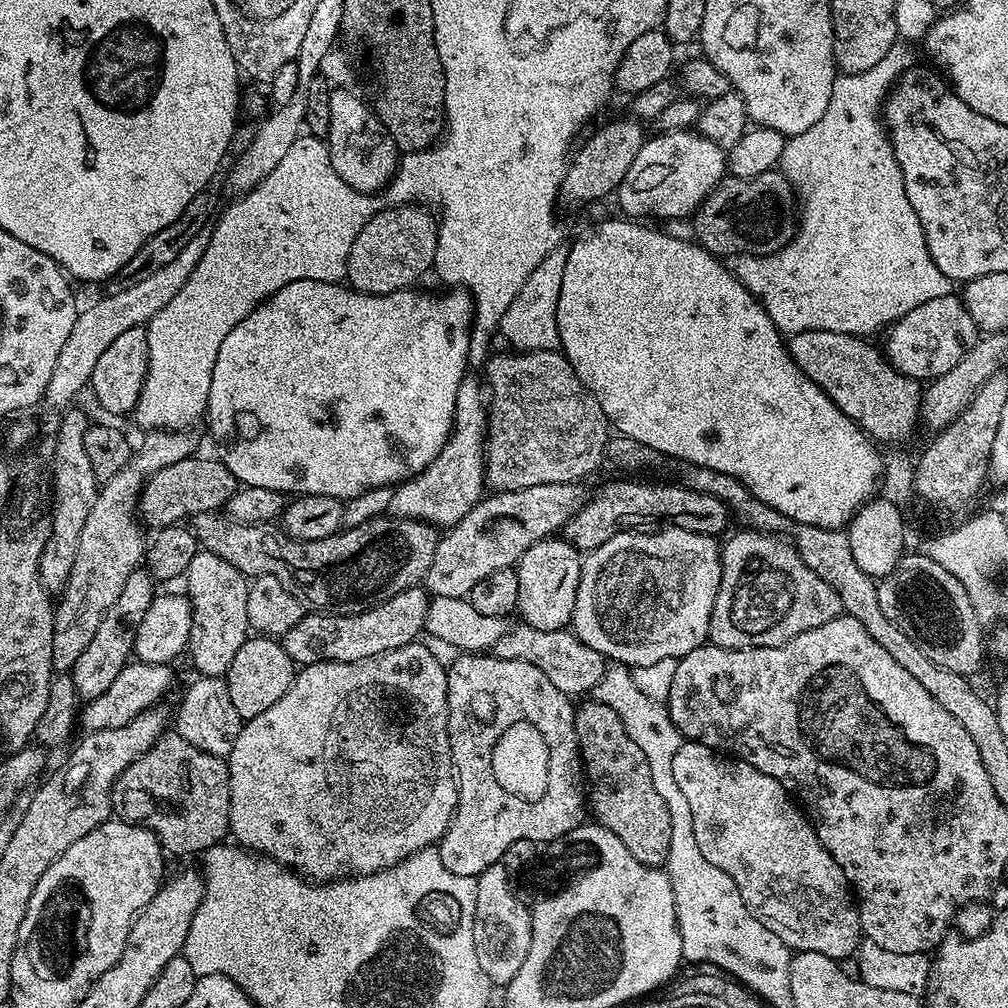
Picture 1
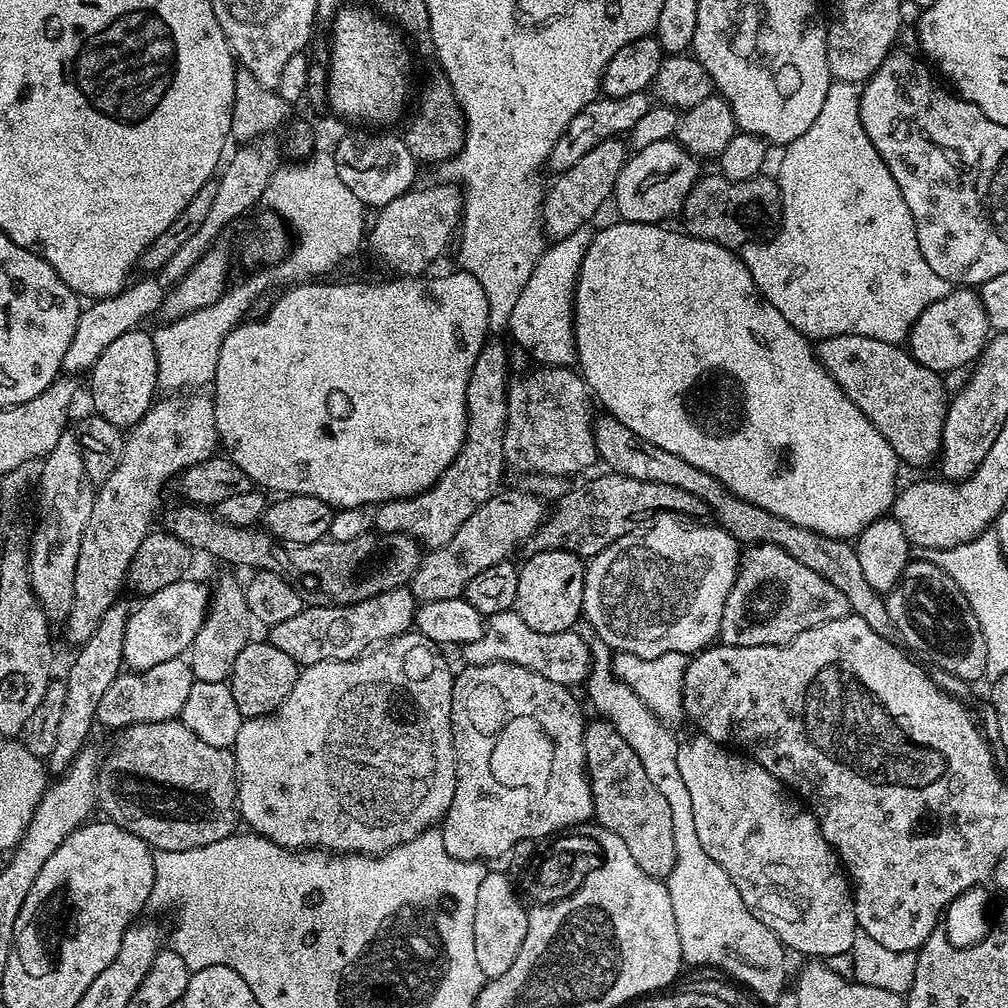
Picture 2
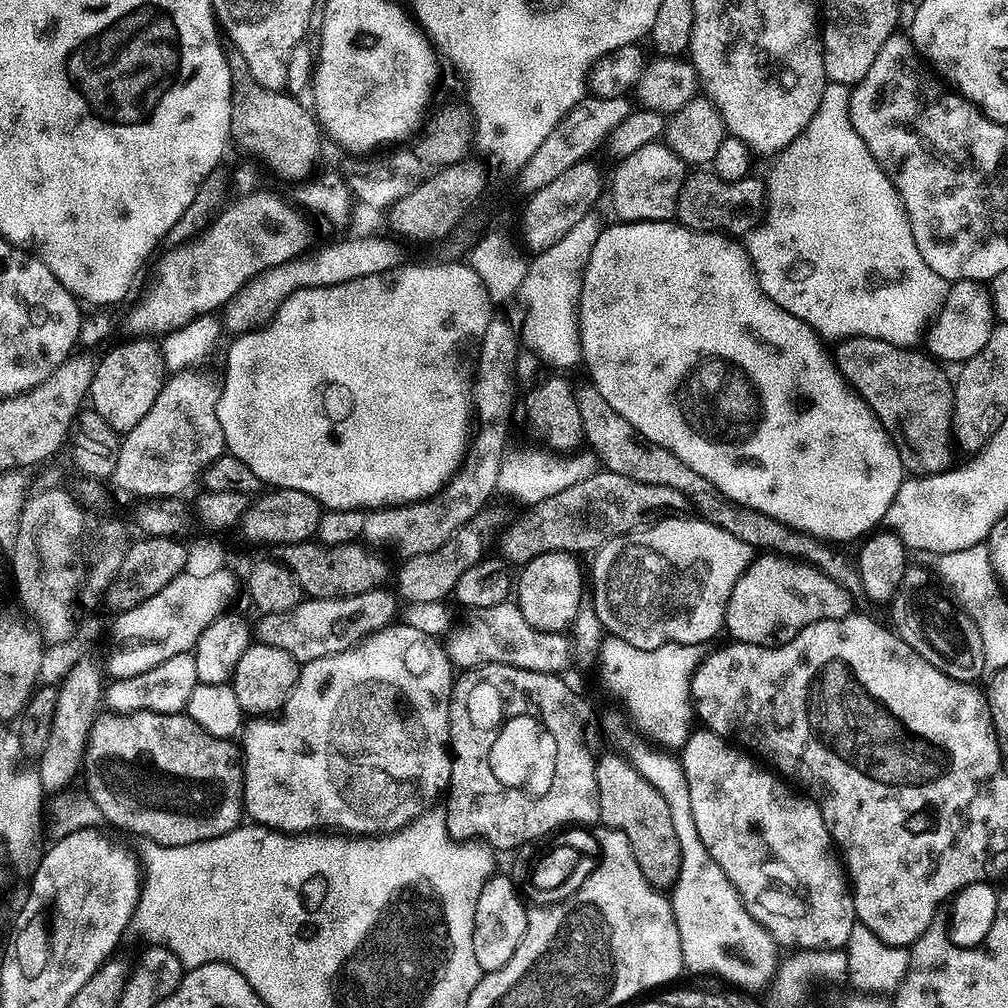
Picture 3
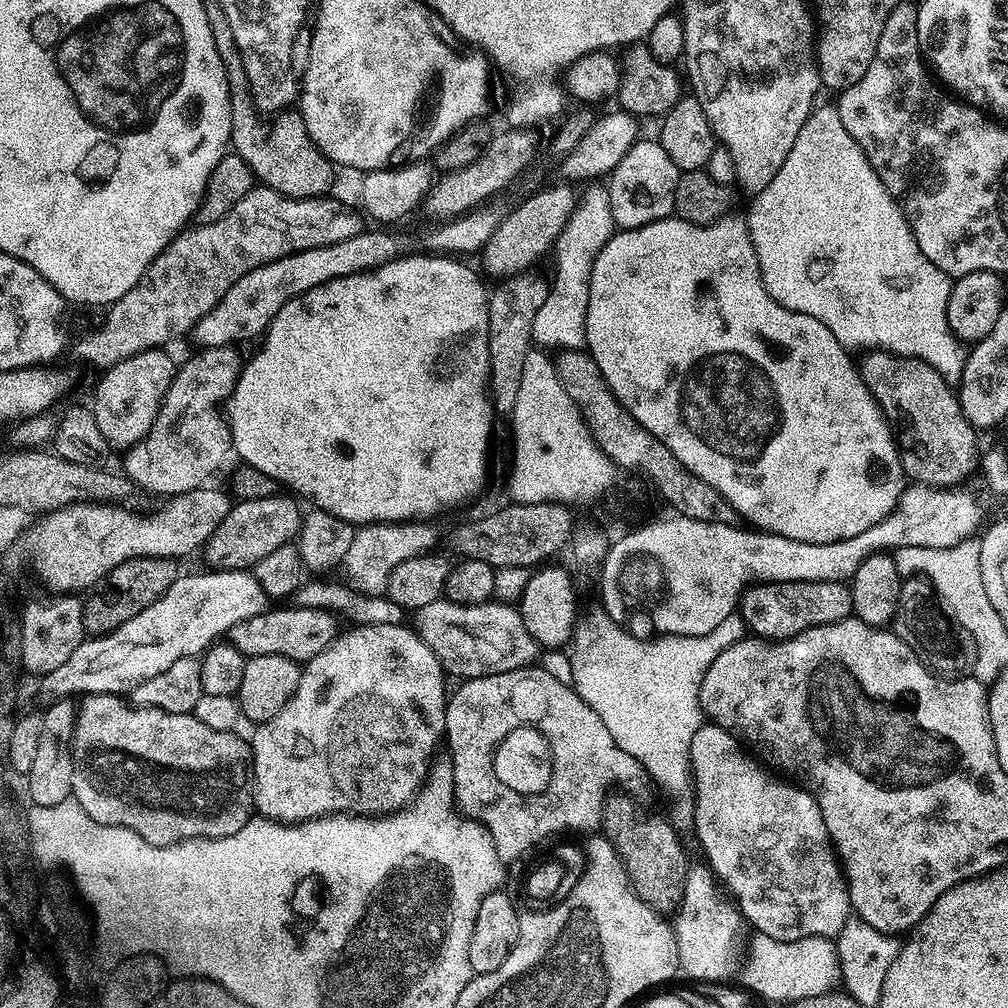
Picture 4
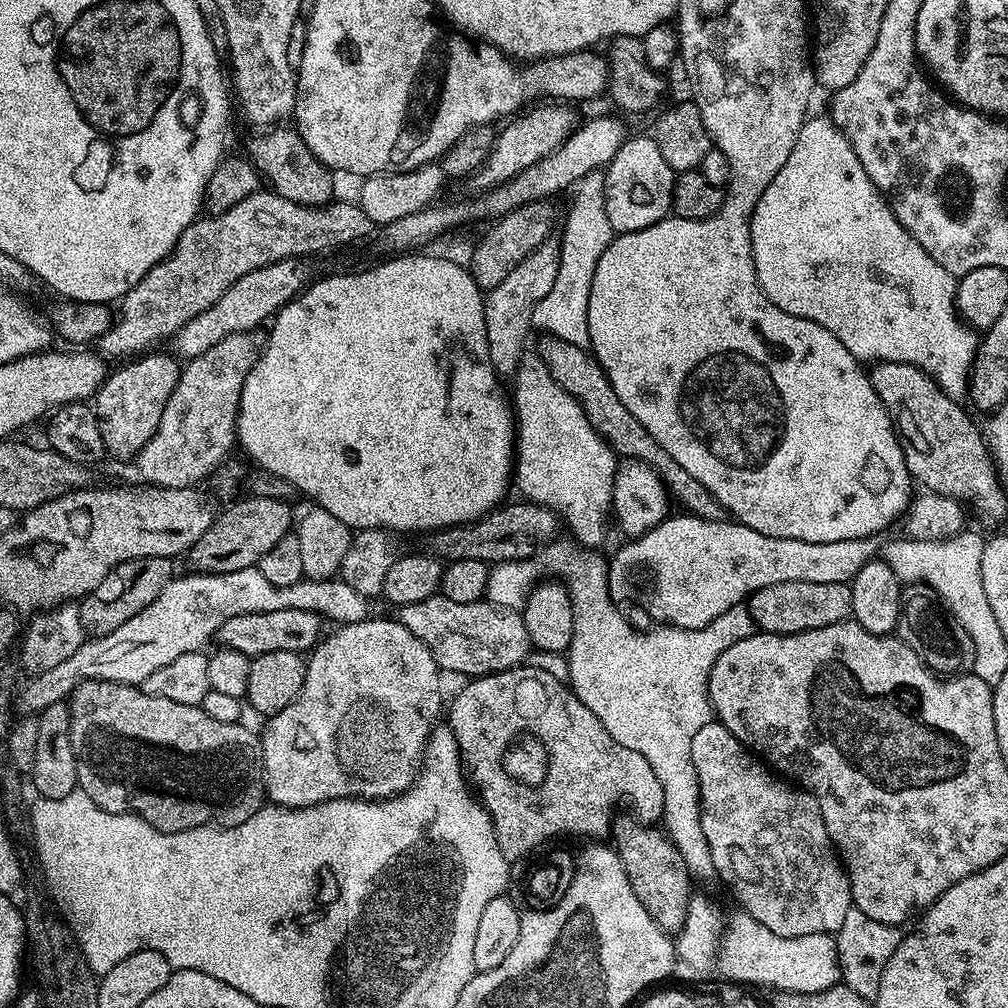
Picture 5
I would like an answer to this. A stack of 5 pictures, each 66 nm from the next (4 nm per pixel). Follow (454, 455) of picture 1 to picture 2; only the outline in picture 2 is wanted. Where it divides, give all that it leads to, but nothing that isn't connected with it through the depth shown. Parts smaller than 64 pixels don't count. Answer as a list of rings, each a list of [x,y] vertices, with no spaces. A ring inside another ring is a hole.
[[[492,338],[485,341],[483,350],[475,359],[474,370],[470,374],[467,384],[467,412],[468,422],[464,437],[464,446],[460,448],[453,463],[441,474],[435,484],[431,484],[424,492],[417,496],[407,496],[401,500],[388,500],[379,505],[374,512],[374,528],[377,533],[391,534],[397,532],[403,536],[410,536],[425,549],[441,548],[461,528],[462,523],[477,512],[497,491],[502,472],[506,470],[504,462],[505,420],[508,417],[508,385],[510,383],[509,349]]]

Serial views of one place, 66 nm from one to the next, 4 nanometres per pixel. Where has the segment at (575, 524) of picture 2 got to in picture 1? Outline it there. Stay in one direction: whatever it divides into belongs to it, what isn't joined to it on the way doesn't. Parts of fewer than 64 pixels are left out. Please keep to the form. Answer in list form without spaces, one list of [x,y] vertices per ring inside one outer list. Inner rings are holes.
[[[638,478],[624,479],[628,480],[616,480],[606,485],[597,496],[589,495],[585,499],[582,510],[578,510],[578,514],[574,514],[574,518],[570,518],[567,524],[564,525],[562,529],[563,539],[575,546],[581,553],[593,552],[598,546],[610,542],[610,538],[614,538],[614,534],[619,532],[652,530],[665,522],[671,522],[675,527],[685,528],[691,532],[714,537],[719,537],[721,535],[720,532],[725,531],[724,533],[727,533],[729,531],[729,529],[727,530],[728,520],[730,524],[728,507],[718,498],[714,498],[714,494],[706,494],[693,488],[685,488],[679,482],[673,482],[673,484],[642,484],[638,481],[641,479]]]

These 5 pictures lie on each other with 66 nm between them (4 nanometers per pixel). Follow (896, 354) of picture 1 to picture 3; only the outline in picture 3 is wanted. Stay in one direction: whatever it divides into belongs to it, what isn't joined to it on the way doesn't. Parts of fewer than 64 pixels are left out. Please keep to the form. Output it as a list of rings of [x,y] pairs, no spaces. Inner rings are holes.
[[[957,280],[949,287],[944,305],[926,334],[927,351],[940,362],[969,360],[978,354],[978,350],[982,350],[982,346],[986,346],[997,323],[991,291],[979,280]]]

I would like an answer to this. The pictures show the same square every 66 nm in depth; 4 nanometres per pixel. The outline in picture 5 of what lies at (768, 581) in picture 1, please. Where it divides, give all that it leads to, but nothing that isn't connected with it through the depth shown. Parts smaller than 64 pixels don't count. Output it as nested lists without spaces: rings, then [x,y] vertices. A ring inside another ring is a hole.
[[[778,582],[753,592],[746,603],[759,631],[789,636],[844,623],[852,614],[852,590],[848,584],[838,582]]]

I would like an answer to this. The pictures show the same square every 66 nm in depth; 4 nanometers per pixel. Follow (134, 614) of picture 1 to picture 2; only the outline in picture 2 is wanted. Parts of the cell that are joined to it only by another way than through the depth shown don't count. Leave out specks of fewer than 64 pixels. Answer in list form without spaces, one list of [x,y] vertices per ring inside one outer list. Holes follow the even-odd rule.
[[[117,602],[102,614],[102,622],[90,634],[85,644],[79,645],[76,657],[68,668],[68,676],[64,680],[66,698],[62,706],[62,718],[58,718],[58,735],[54,738],[54,750],[46,757],[46,768],[49,773],[62,774],[72,765],[72,760],[89,743],[88,731],[96,724],[98,702],[102,702],[102,694],[114,682],[122,671],[122,642],[124,627],[130,615],[129,605]]]

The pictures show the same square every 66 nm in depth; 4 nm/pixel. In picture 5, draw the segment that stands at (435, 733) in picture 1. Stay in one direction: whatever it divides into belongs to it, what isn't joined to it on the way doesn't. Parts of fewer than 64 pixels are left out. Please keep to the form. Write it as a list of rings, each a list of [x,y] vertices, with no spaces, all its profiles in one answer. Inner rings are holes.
[[[369,618],[362,622],[354,622],[353,624],[346,624],[335,629],[336,633],[333,636],[325,635],[320,643],[312,649],[310,655],[306,660],[306,667],[304,669],[304,685],[302,690],[294,698],[294,702],[290,702],[290,706],[286,706],[286,710],[282,710],[278,715],[271,717],[267,721],[268,724],[264,728],[264,736],[259,737],[260,741],[260,763],[262,765],[262,775],[264,778],[264,795],[273,805],[282,808],[309,808],[315,804],[324,804],[327,800],[346,800],[349,798],[359,798],[361,800],[387,800],[390,796],[399,796],[402,788],[407,786],[416,779],[424,759],[424,750],[428,743],[428,737],[431,736],[434,725],[437,723],[436,715],[440,712],[440,676],[442,677],[441,669],[437,668],[436,660],[430,654],[430,650],[426,650],[426,646],[422,642],[418,642],[418,638],[414,638],[414,634],[410,634],[410,630],[406,630],[406,626],[400,623],[399,619],[392,618],[392,620],[375,620]]]

